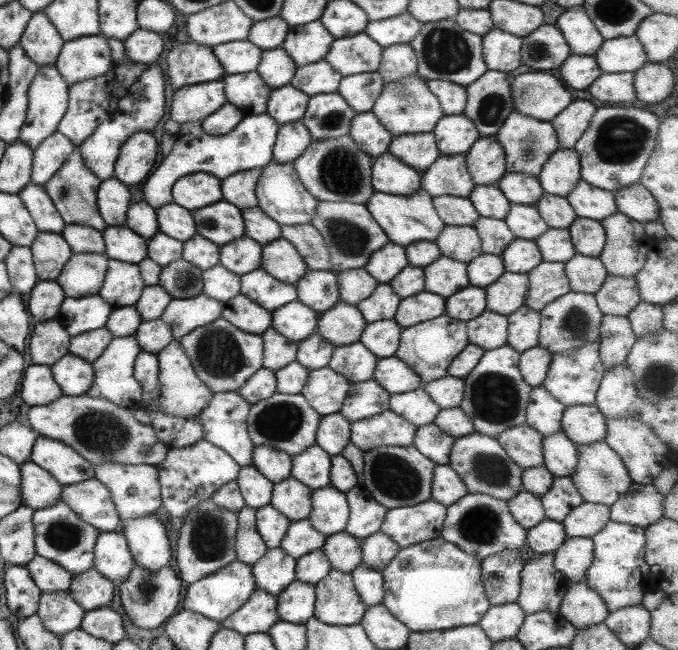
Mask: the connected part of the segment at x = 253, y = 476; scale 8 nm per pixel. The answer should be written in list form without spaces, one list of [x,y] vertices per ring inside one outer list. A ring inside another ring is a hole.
[[[253,466],[241,467],[234,480],[244,501],[244,506],[258,509],[270,504],[272,484]]]

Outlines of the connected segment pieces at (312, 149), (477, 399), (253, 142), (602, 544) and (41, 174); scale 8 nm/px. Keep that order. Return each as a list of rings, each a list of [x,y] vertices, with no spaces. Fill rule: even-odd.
[[[347,134],[334,139],[312,140],[303,154],[291,163],[297,182],[315,200],[365,204],[374,193],[370,183],[372,161],[367,153],[357,148]]]
[[[507,344],[487,349],[471,372],[462,378],[464,393],[458,407],[471,419],[475,433],[496,439],[501,432],[525,423],[525,411],[532,388],[525,384],[520,375],[519,355]]]
[[[266,112],[260,115],[251,115],[243,117],[235,128],[223,135],[211,136],[201,129],[201,121],[195,120],[191,122],[181,123],[179,130],[173,133],[173,146],[167,156],[161,161],[159,166],[147,176],[145,184],[142,188],[143,200],[151,208],[161,208],[167,203],[171,203],[170,189],[178,178],[190,175],[195,172],[204,172],[218,178],[219,180],[227,178],[236,172],[251,170],[251,168],[262,168],[271,161],[272,148],[276,139],[277,129],[279,125]]]
[[[607,521],[605,526],[590,539],[593,543],[593,560],[586,571],[585,583],[591,589],[595,589],[595,593],[605,603],[608,613],[619,608],[639,605],[643,595],[647,592],[650,573],[650,567],[643,558],[644,528]]]
[[[57,131],[43,139],[41,144],[32,150],[30,182],[44,186],[61,168],[63,161],[74,148],[74,144]]]

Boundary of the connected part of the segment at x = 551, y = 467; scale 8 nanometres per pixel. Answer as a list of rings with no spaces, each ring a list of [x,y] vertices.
[[[561,430],[542,439],[542,466],[553,477],[571,477],[577,463],[576,445]]]

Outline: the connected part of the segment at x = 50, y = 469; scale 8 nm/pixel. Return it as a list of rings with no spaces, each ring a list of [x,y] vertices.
[[[39,436],[28,461],[47,471],[61,486],[95,478],[92,465],[57,440]]]

